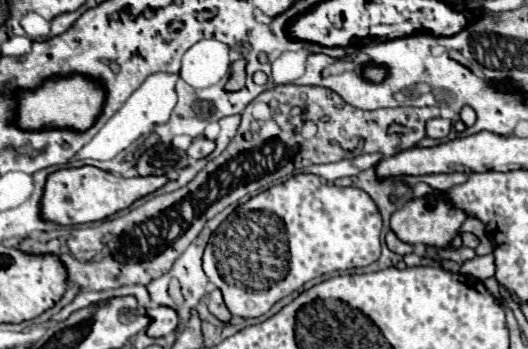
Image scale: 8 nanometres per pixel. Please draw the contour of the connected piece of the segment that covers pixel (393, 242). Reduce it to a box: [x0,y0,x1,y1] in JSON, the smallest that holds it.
[386,231,414,255]

